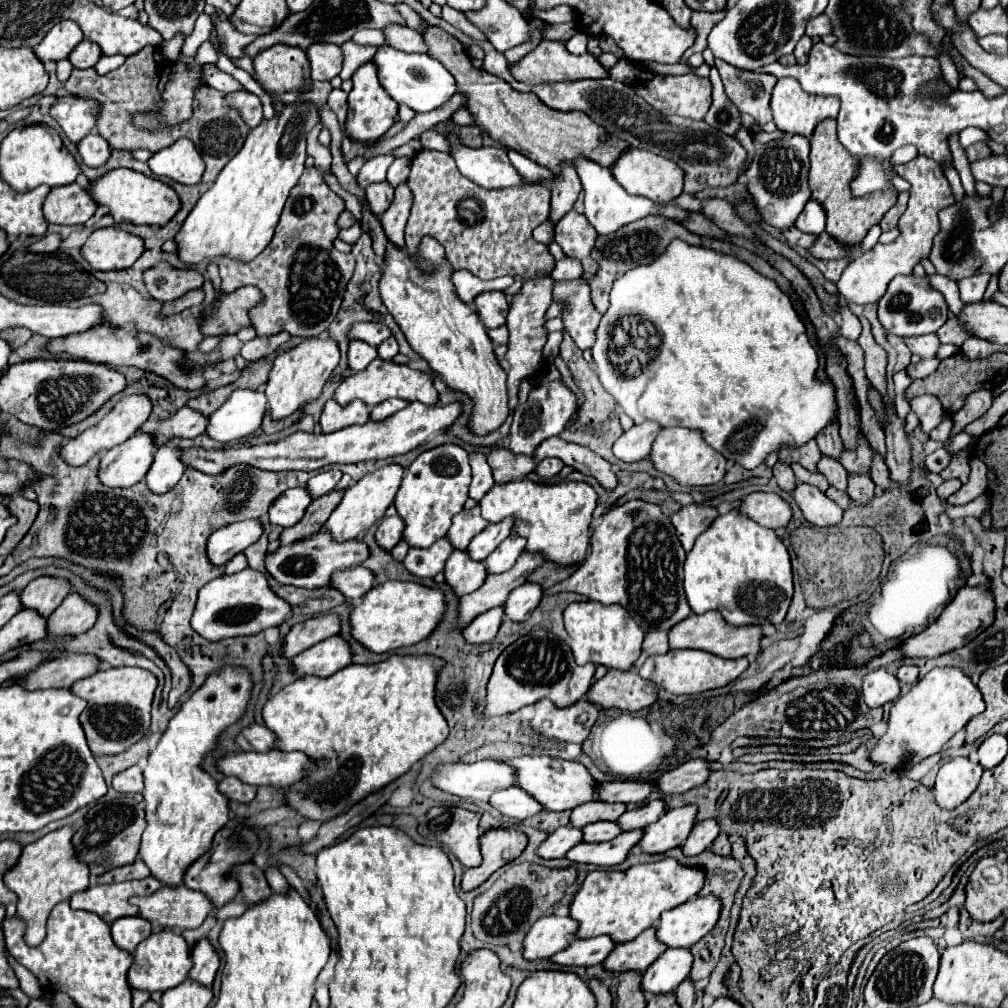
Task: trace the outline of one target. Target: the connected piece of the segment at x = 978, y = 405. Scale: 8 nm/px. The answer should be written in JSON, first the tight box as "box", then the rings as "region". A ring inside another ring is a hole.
{"box":[944,390,992,452],"region":[[[978,390],[978,392],[972,392],[972,394],[966,398],[964,406],[962,406],[956,414],[952,414],[954,426],[952,426],[950,438],[944,442],[944,448],[950,452],[950,446],[948,446],[950,440],[952,440],[956,434],[960,434],[970,422],[974,422],[974,420],[978,420],[980,416],[984,416],[986,410],[988,410],[990,406],[992,406],[990,390]]]}

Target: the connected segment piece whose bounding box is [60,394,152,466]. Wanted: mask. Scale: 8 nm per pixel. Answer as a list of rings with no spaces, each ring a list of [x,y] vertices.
[[[142,394],[126,396],[126,398],[120,400],[120,402],[114,406],[114,410],[112,410],[106,418],[102,418],[96,426],[84,430],[80,436],[76,436],[76,438],[68,440],[64,446],[60,446],[60,458],[62,458],[68,466],[82,466],[82,464],[86,464],[86,462],[88,462],[90,458],[94,458],[96,454],[106,452],[106,450],[110,450],[110,448],[114,448],[114,446],[126,442],[130,436],[134,436],[134,434],[138,432],[140,424],[144,424],[144,420],[148,420],[150,412],[152,412],[152,402],[150,402],[146,396],[142,396]]]

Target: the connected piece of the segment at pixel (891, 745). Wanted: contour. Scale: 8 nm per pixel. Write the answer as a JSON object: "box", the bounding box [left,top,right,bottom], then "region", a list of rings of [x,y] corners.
{"box":[868,668,984,774],"region":[[[934,668],[920,678],[908,694],[894,700],[888,716],[888,730],[878,738],[868,760],[900,774],[900,770],[912,768],[912,764],[920,764],[928,756],[938,754],[944,744],[980,712],[984,712],[980,690],[960,668]]]}

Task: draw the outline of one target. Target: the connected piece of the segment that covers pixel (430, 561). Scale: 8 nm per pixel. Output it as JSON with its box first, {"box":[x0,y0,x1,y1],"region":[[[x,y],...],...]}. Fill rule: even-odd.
{"box":[402,538,452,578],"region":[[[444,538],[444,540],[436,540],[436,544],[432,544],[432,548],[408,550],[402,564],[416,578],[434,578],[438,572],[444,570],[446,558],[450,554],[452,554],[452,546],[448,544],[448,538]]]}

